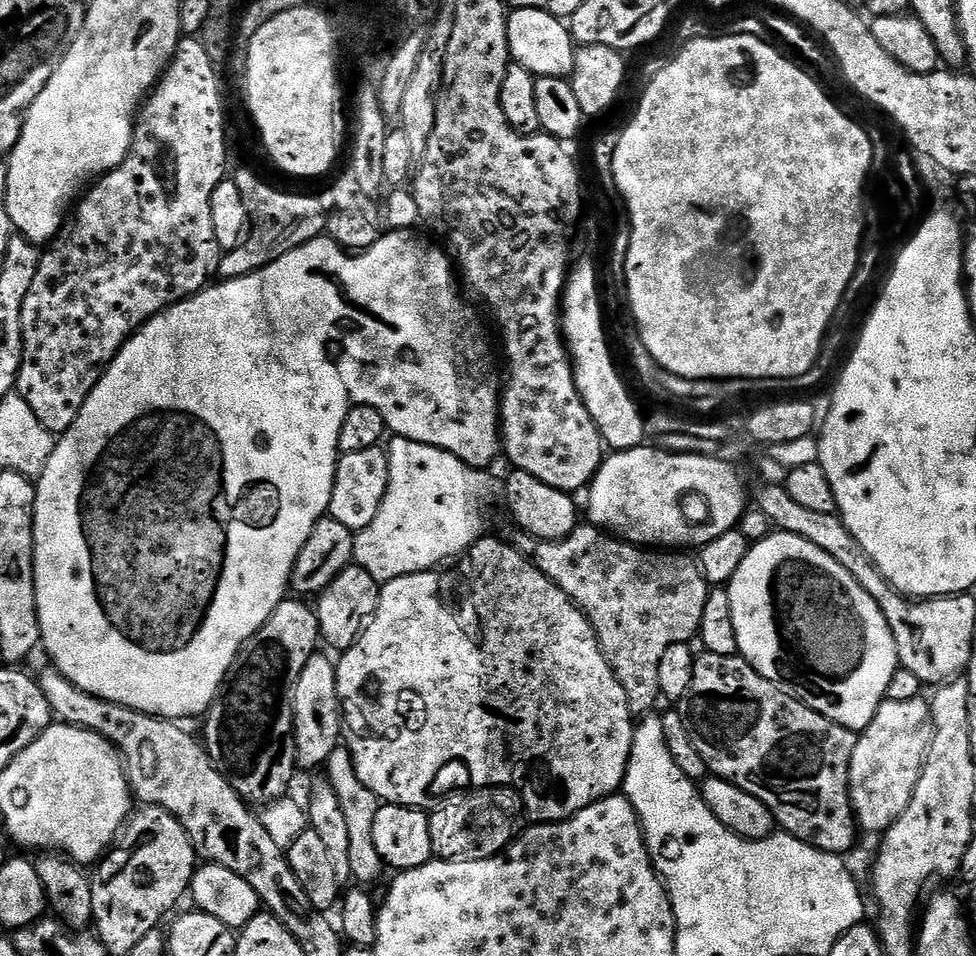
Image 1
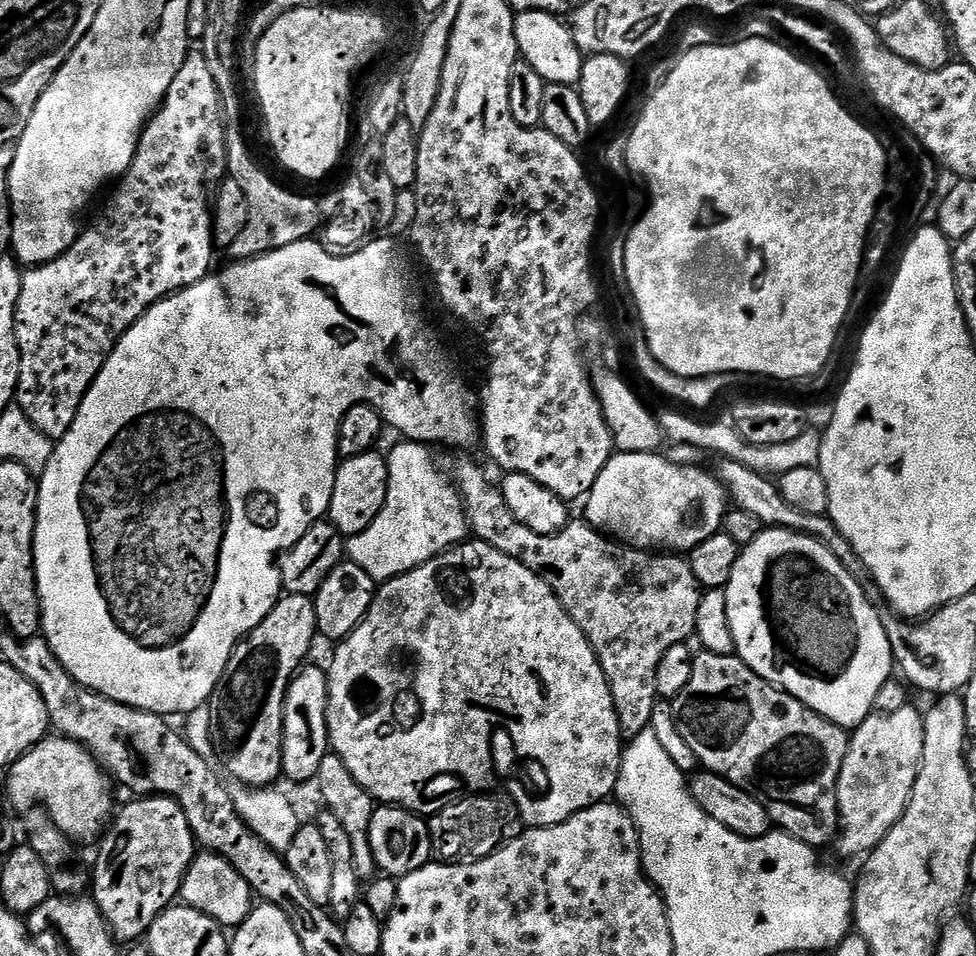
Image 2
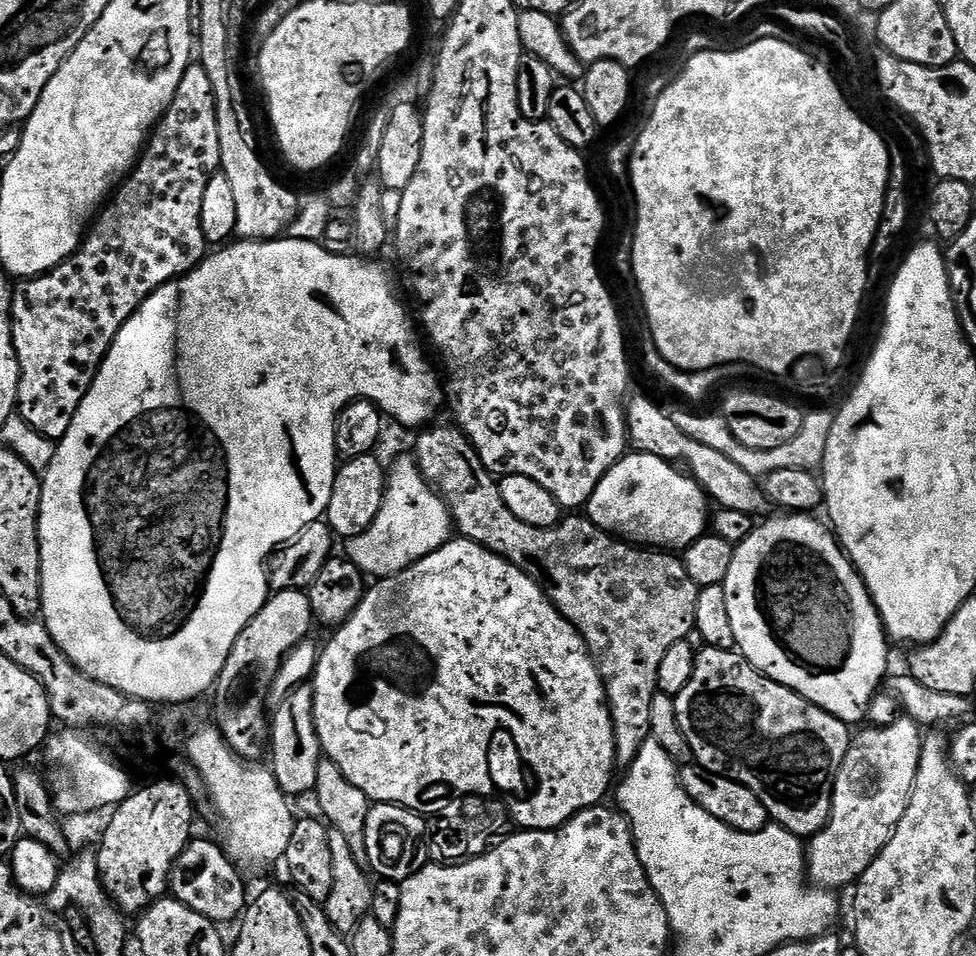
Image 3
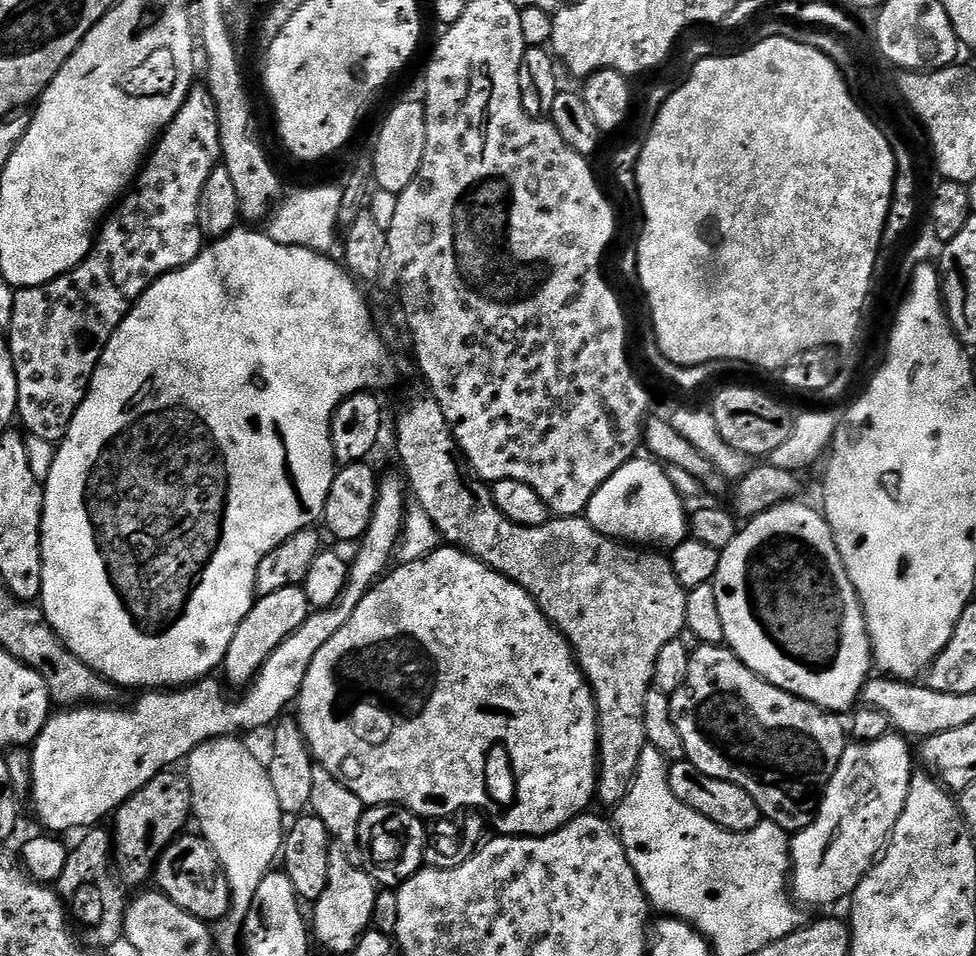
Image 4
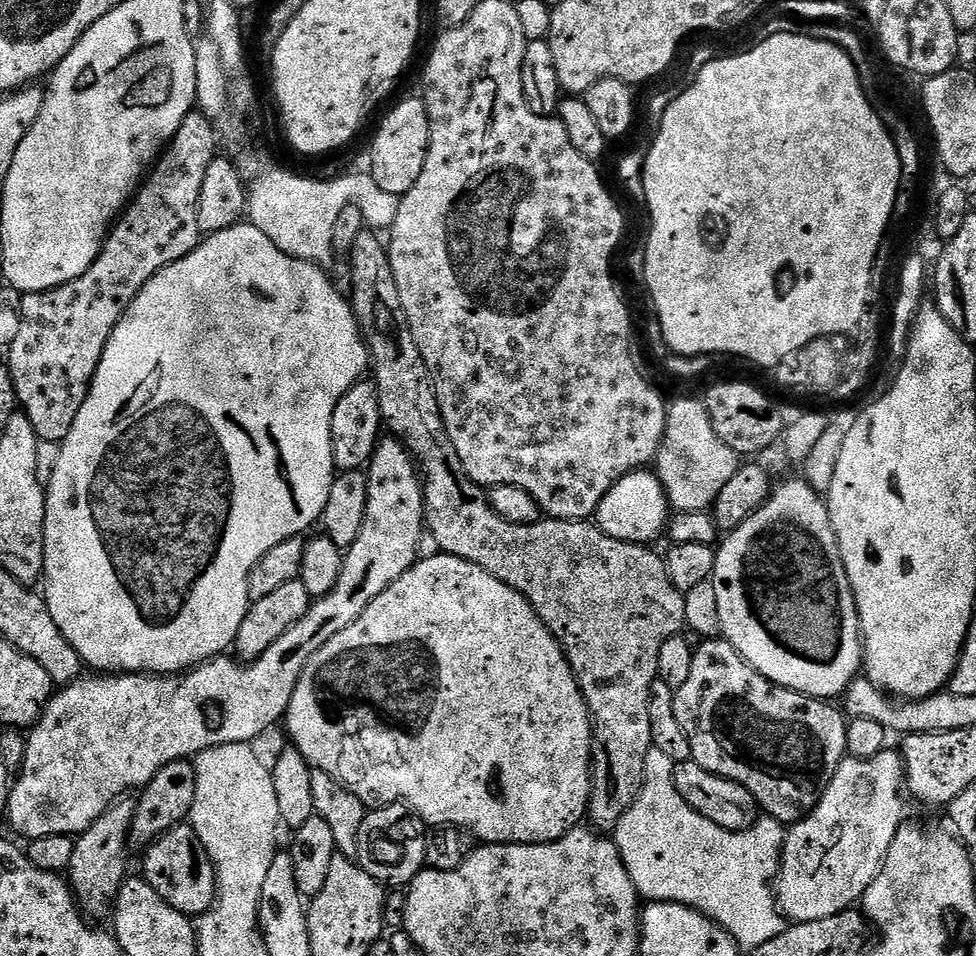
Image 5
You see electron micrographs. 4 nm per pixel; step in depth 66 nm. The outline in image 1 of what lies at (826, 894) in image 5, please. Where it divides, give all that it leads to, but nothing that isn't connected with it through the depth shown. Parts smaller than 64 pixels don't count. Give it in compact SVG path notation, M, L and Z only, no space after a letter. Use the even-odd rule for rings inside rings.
M885 699L878 706L870 726L859 733L854 746L854 758L850 762L850 798L856 812L856 823L868 832L883 834L910 806L910 798L918 786L918 778L924 769L924 759L932 741L932 705L927 699L894 702Z

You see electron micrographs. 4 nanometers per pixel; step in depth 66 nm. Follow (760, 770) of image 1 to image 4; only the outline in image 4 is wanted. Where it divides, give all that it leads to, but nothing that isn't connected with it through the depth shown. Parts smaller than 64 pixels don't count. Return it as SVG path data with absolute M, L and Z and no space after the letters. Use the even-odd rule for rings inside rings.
M704 644L690 658L690 674L678 691L671 693L672 717L678 734L682 734L686 759L702 774L722 778L742 786L754 802L758 802L760 815L765 821L777 824L789 834L810 826L824 798L824 790L846 747L846 724L835 712L825 712L809 700L790 694L770 681L763 680L732 653L732 649L718 644Z

